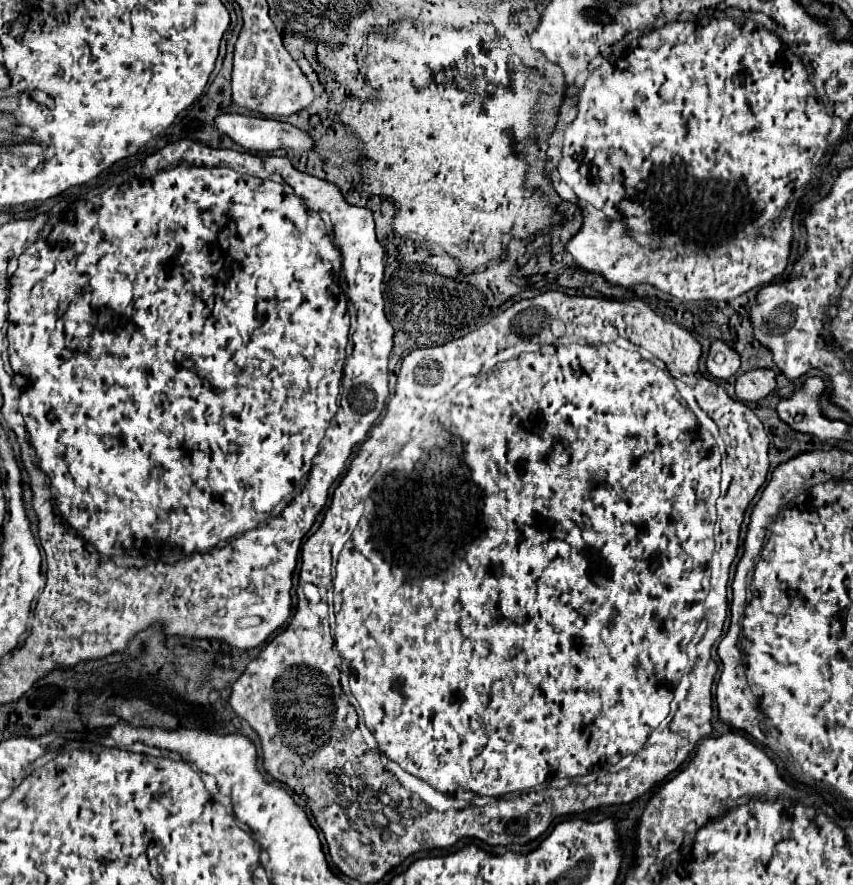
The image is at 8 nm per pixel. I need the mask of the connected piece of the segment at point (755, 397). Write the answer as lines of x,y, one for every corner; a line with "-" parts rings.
757,368
741,374
735,382
735,394
745,402
759,402
775,390
775,372
769,368

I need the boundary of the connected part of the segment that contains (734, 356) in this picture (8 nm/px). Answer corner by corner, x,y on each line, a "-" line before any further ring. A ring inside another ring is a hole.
723,340
711,342
711,350
707,356
707,370
715,378
729,378
737,374
741,368
741,356
733,346

